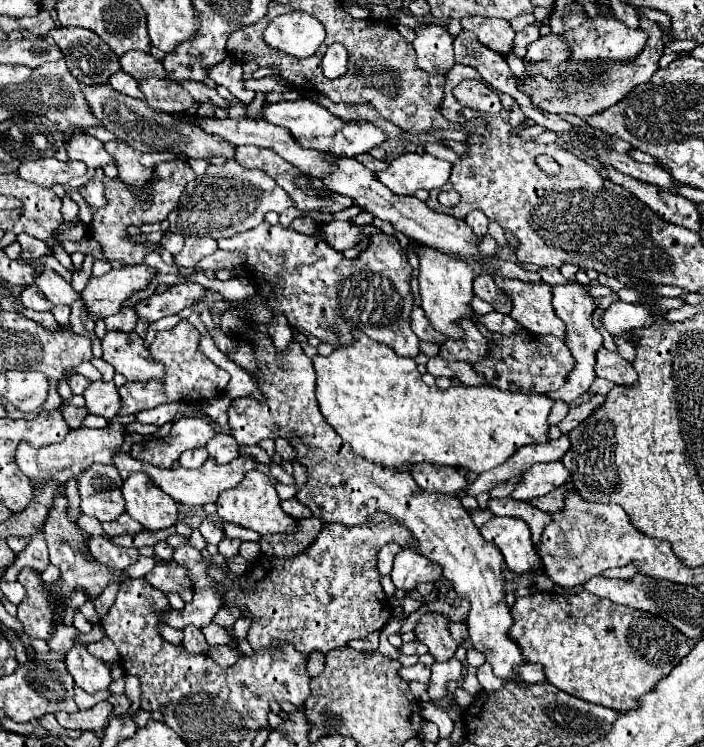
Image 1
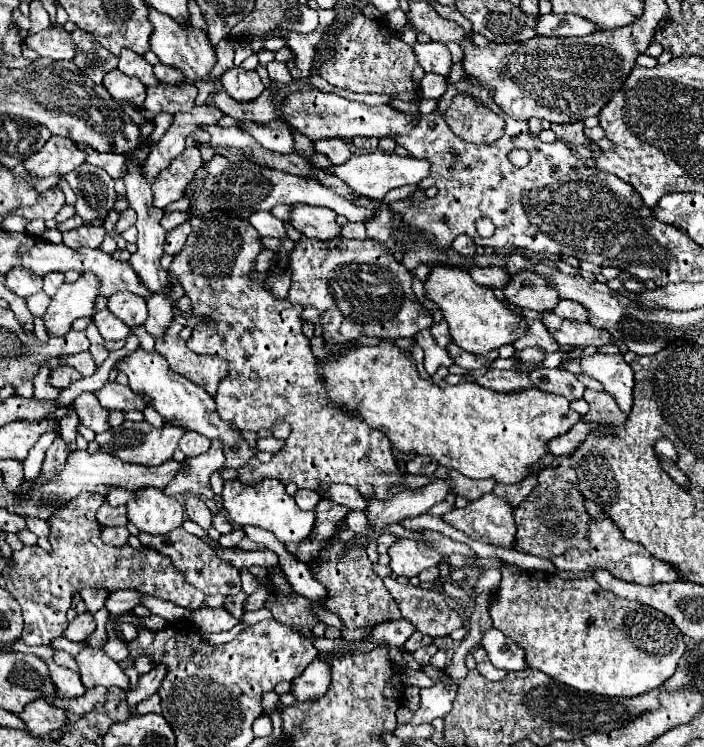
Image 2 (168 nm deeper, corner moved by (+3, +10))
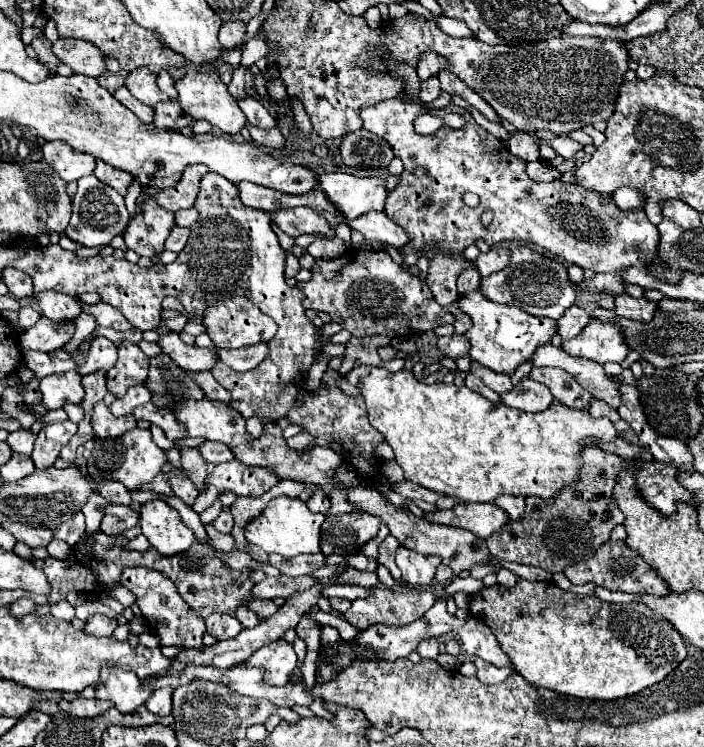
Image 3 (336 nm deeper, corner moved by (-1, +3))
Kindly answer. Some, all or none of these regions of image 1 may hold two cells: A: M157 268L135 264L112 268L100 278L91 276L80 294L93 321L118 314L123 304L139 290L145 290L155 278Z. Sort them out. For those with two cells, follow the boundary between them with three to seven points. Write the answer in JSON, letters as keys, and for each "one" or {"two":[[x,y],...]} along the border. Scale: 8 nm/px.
{"A":"one"}

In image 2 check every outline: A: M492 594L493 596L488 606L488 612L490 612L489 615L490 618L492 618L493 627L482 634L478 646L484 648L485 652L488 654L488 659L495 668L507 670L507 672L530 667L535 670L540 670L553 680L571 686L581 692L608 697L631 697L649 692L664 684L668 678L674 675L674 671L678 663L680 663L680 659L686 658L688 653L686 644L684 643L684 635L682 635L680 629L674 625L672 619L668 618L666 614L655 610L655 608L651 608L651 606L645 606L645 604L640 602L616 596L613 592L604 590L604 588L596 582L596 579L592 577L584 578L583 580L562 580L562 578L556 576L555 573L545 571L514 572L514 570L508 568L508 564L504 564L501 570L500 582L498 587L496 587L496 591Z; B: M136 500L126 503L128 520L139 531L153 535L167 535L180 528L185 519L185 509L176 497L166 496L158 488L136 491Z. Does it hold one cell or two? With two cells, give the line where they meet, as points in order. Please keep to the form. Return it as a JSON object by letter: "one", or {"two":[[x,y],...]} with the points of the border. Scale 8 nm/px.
{"A":{"two":[[493,627],[499,629],[519,645],[523,650],[524,662],[527,666]]},"B":"one"}

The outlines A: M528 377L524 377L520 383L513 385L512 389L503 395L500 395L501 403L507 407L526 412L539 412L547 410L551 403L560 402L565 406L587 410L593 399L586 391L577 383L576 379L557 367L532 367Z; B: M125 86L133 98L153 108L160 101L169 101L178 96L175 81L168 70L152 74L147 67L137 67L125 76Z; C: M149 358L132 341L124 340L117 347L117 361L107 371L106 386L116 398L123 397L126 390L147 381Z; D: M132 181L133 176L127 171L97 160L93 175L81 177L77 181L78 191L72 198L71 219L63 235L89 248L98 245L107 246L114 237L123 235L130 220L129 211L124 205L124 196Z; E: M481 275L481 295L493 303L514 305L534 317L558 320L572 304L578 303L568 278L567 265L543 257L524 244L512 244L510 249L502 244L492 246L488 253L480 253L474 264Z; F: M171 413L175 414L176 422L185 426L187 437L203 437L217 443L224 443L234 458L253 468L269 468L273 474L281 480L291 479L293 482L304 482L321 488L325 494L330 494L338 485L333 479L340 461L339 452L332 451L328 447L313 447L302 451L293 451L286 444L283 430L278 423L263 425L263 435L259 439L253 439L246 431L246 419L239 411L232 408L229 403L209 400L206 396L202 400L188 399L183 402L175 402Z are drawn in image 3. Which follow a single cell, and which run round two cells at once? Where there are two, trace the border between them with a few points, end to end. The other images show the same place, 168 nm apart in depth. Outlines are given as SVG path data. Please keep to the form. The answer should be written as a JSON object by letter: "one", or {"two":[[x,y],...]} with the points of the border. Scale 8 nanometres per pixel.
{"A":{"two":[[528,376],[533,380],[541,382],[550,391],[555,401]]},"B":{"two":[[157,74],[155,83],[169,98]]},"C":"one","D":{"two":[[93,173],[101,182],[105,182],[123,196]]},"E":{"two":[[509,249],[510,257],[507,264],[501,270],[481,278]]},"F":"one"}

